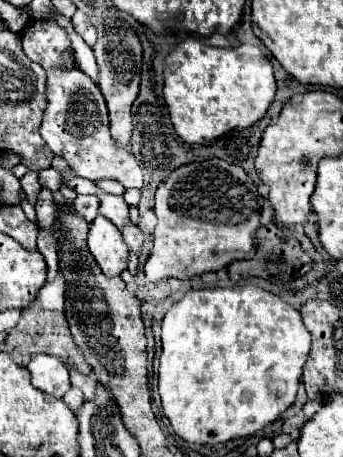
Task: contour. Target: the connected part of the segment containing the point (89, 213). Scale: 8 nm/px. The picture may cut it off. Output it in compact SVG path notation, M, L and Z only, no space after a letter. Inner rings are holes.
M77 196L75 198L75 214L85 218L89 224L99 214L99 200L97 196Z

